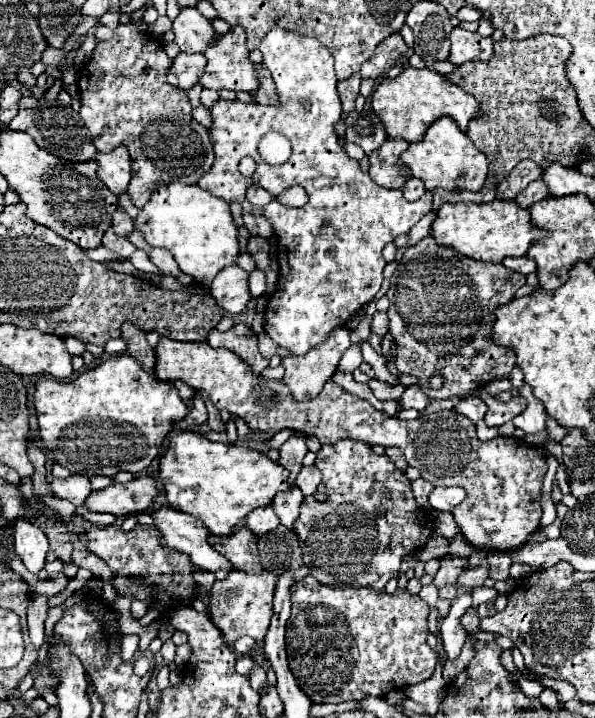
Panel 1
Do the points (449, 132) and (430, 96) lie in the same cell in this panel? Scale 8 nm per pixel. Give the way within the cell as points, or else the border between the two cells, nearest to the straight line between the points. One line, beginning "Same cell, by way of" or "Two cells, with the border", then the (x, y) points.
Two cells, with the border (426, 130), (427, 126), (431, 125), (431, 122), (436, 121), (442, 115), (448, 115), (455, 122), (458, 122), (458, 127), (462, 131), (466, 132)

